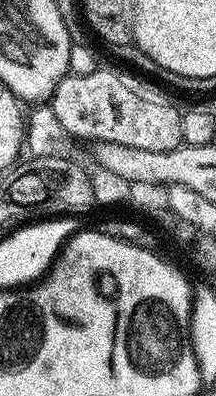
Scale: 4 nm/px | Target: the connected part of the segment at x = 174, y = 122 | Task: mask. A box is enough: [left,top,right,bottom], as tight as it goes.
[52,66,184,150]

